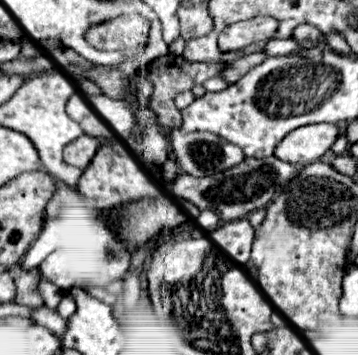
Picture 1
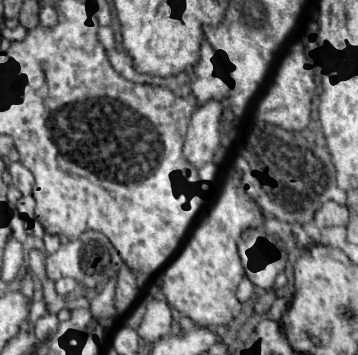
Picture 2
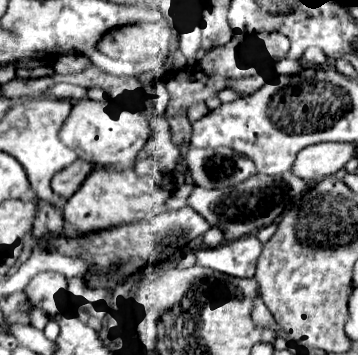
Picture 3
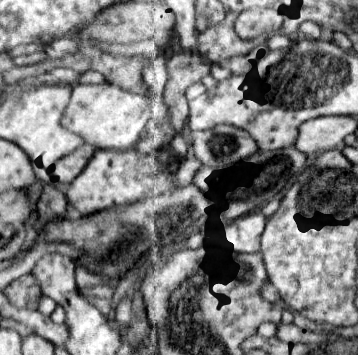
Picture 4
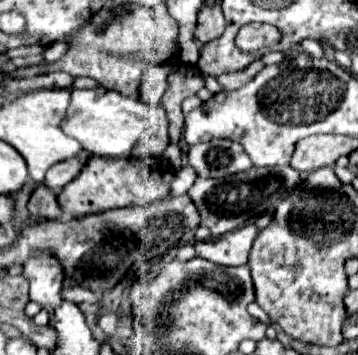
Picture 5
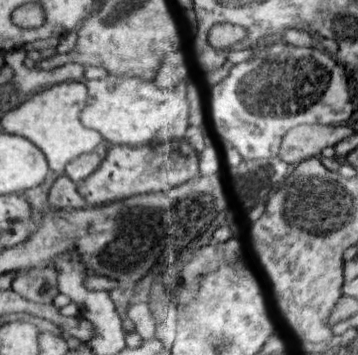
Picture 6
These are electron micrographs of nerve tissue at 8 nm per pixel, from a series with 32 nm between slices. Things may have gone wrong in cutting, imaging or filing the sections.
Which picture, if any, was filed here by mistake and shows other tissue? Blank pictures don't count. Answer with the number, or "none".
2

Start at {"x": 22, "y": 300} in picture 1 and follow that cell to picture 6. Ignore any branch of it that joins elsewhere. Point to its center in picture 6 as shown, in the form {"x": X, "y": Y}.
{"x": 37, "y": 284}

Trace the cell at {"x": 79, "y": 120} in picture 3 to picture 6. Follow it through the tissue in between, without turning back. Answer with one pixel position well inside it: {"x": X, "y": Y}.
{"x": 128, "y": 112}

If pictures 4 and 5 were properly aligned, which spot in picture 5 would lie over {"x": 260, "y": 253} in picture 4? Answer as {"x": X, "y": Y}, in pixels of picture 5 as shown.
{"x": 247, "y": 267}

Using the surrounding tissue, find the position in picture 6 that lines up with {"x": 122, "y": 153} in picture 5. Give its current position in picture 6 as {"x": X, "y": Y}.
{"x": 141, "y": 140}

